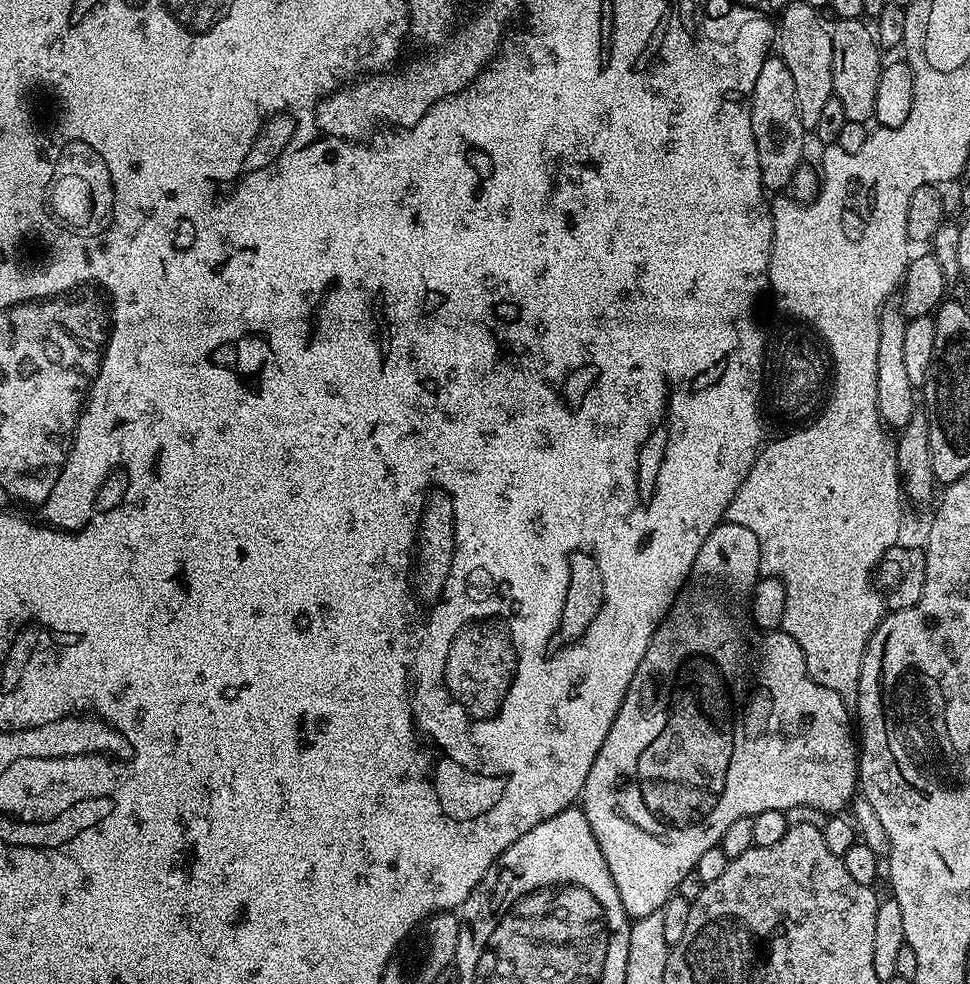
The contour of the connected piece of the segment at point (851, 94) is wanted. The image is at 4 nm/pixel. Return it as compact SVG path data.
M837 19L831 25L832 53L832 95L842 102L842 111L850 122L868 124L874 117L874 102L878 98L878 78L882 67L882 49L873 29L864 25L863 19Z

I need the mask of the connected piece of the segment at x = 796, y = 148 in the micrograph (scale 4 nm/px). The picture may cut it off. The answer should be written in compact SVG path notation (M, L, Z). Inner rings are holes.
M770 54L762 62L762 70L758 70L758 79L754 81L754 90L752 91L752 109L750 110L750 122L752 123L752 129L754 130L754 142L756 143L756 149L758 150L758 166L760 167L760 173L762 174L762 183L764 183L765 189L772 190L772 188L780 188L776 190L784 190L789 187L794 178L795 171L801 166L804 156L804 136L806 136L806 130L802 126L802 122L798 118L798 97L794 94L794 78L790 75L790 70L786 67L786 62L780 57L779 54Z

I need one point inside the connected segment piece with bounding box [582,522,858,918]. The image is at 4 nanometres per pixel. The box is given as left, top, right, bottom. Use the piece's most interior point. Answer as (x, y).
(717, 724)

